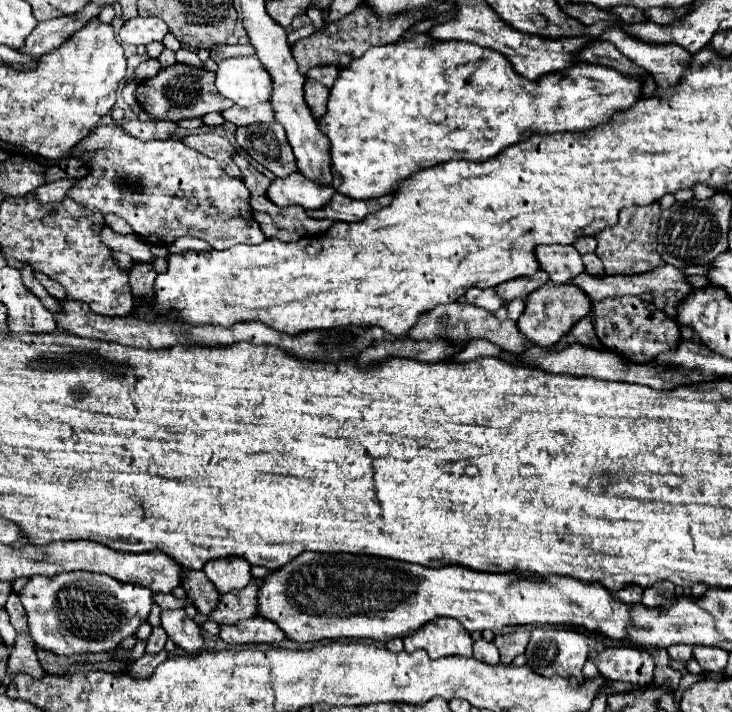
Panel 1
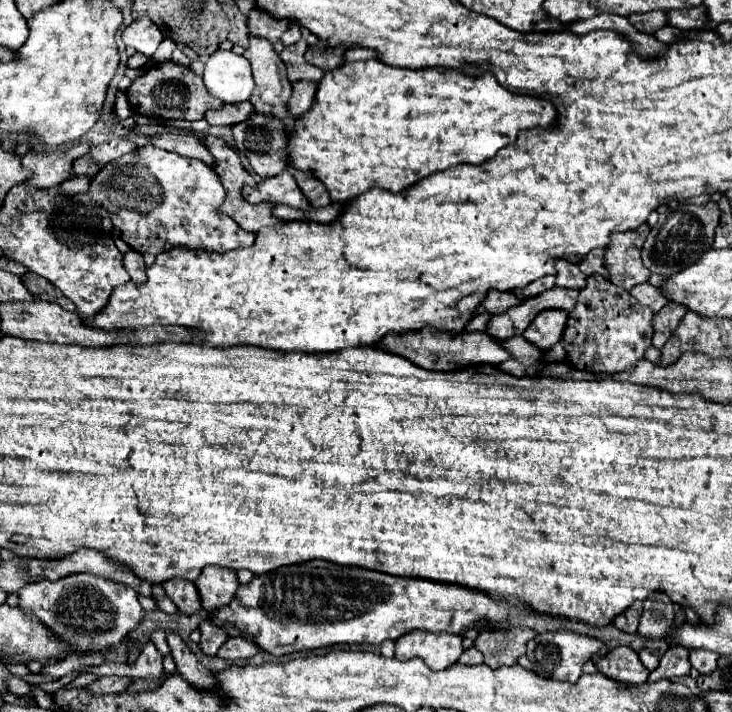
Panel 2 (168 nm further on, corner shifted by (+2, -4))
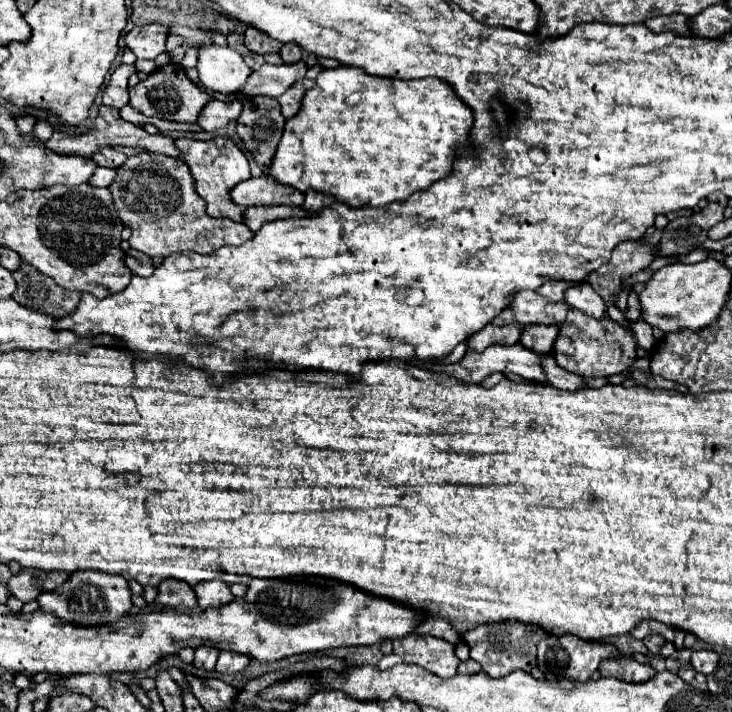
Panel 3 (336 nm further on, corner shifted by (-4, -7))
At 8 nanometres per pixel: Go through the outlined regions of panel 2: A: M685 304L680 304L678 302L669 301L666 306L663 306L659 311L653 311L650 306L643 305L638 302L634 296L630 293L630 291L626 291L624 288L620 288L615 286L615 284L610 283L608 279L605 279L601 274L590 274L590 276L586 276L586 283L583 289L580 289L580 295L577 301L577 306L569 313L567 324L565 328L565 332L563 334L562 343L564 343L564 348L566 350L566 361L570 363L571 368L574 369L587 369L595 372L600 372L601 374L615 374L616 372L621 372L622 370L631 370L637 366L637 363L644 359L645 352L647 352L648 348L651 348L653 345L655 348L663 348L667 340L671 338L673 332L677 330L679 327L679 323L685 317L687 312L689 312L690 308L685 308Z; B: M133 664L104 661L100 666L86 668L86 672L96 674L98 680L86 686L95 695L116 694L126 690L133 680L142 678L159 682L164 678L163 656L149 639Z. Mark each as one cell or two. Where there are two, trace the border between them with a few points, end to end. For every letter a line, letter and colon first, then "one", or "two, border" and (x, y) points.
A: two, border (656, 311), (652, 318), (654, 330), (652, 344)
B: two, border (98, 677), (114, 674), (128, 676), (133, 679)

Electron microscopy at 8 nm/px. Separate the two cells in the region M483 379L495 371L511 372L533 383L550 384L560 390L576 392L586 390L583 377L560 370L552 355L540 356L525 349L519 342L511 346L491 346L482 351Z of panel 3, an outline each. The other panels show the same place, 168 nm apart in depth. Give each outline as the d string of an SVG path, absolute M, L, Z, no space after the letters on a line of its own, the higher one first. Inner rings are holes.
M519 342L511 346L491 346L482 351L483 379L495 371L511 372L533 383L548 384L548 377L543 371L542 356L525 349Z
M552 355L542 356L543 371L548 377L548 384L560 390L576 392L586 390L587 383L583 377L574 374L568 374L568 371L560 370L552 360Z

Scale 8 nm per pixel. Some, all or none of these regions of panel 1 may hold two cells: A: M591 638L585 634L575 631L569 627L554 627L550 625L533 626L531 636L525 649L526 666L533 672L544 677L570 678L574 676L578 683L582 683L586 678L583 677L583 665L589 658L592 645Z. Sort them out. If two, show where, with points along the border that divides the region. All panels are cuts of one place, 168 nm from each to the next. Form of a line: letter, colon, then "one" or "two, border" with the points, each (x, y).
A: one

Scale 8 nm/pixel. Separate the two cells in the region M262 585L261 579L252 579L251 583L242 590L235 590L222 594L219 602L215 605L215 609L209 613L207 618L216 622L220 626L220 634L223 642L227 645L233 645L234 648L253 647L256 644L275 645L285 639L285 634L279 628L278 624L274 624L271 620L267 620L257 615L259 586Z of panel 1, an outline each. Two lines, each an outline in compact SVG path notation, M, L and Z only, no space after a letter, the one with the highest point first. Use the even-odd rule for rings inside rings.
M252 579L251 583L242 590L220 595L219 602L207 618L219 626L234 626L242 620L254 618L257 615L257 598L261 585L261 579Z
M256 615L234 626L220 626L220 630L218 636L221 640L234 648L253 647L262 642L274 646L285 639L285 634L278 624Z

